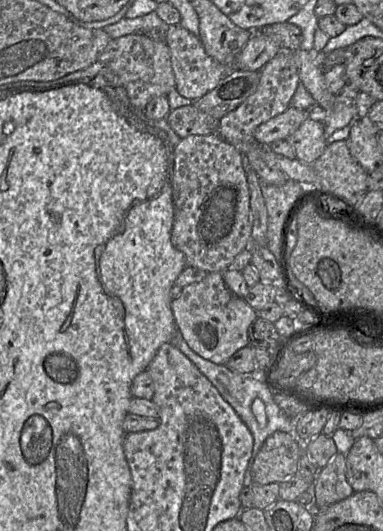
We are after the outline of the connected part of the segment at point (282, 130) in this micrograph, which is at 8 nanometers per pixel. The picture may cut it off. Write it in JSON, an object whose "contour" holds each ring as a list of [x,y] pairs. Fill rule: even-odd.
{"contour":[[[290,106],[283,113],[260,124],[254,131],[254,138],[262,144],[286,140],[309,117],[310,110]]]}

